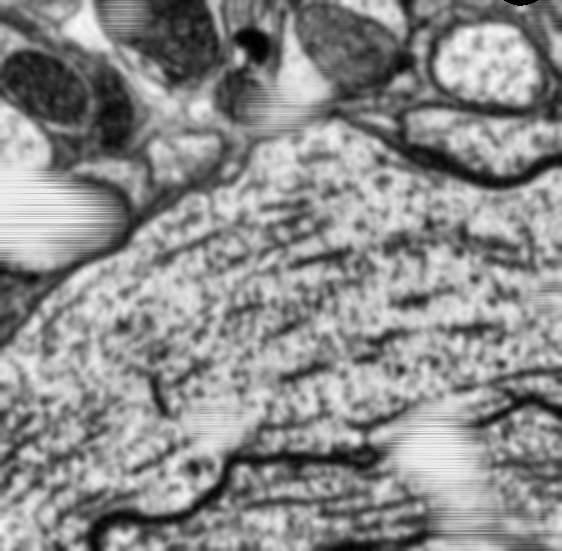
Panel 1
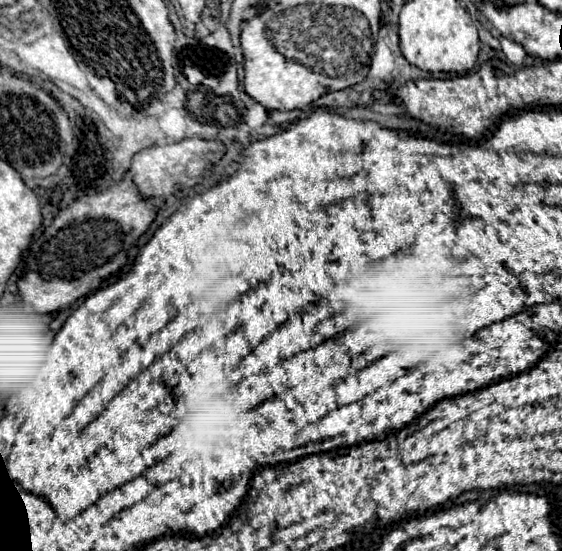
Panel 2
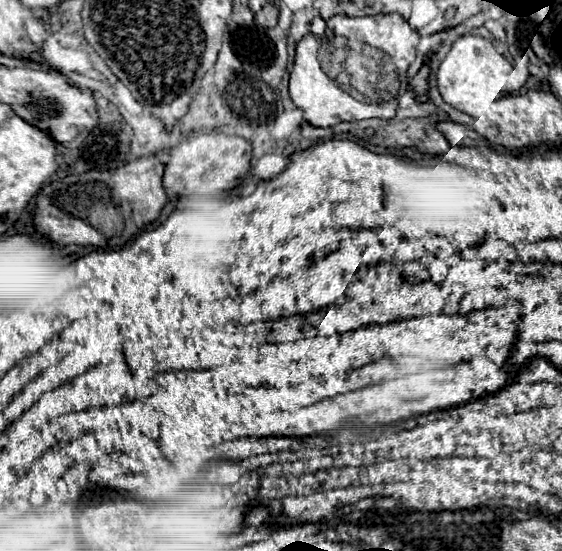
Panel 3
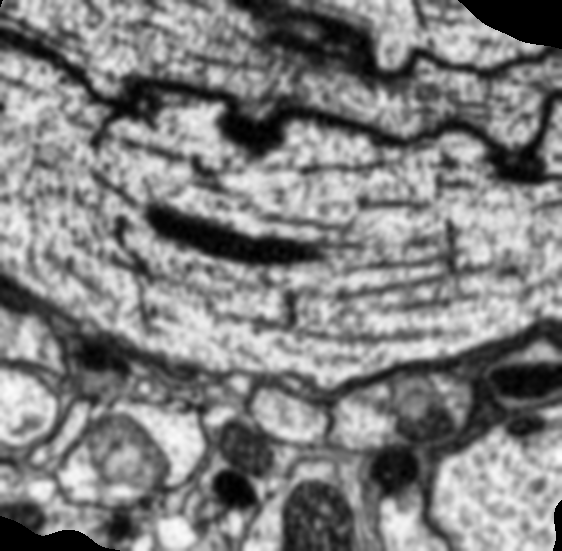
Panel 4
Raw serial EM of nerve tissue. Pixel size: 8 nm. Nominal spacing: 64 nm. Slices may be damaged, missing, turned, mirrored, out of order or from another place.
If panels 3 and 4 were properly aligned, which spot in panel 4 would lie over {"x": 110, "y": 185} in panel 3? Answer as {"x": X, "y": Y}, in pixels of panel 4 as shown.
{"x": 396, "y": 433}

